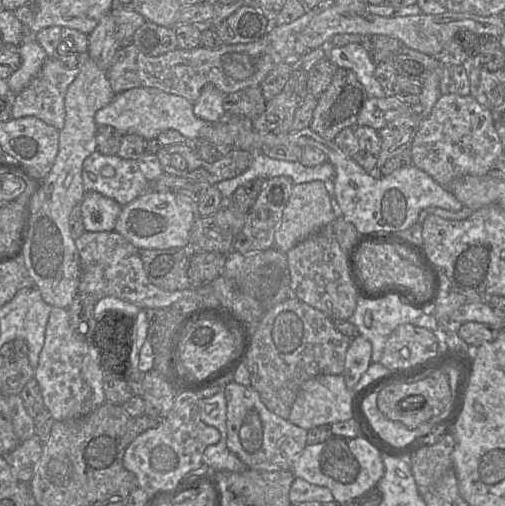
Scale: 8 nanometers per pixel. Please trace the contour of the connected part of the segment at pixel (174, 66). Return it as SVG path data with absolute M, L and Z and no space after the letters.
M265 35L254 42L222 44L217 49L201 45L191 50L177 48L160 56L147 56L131 43L119 47L106 74L115 94L132 88L152 87L194 103L207 84L213 84L224 95L259 86L278 63L278 55Z

